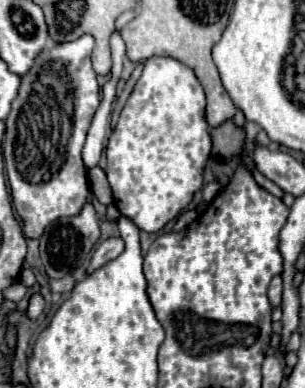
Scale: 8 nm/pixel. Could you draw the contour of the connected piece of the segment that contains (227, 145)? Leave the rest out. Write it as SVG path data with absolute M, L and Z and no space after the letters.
M227 120L221 126L211 128L211 138L213 138L213 152L215 154L231 158L231 156L239 156L243 152L245 130L235 126L233 120Z

